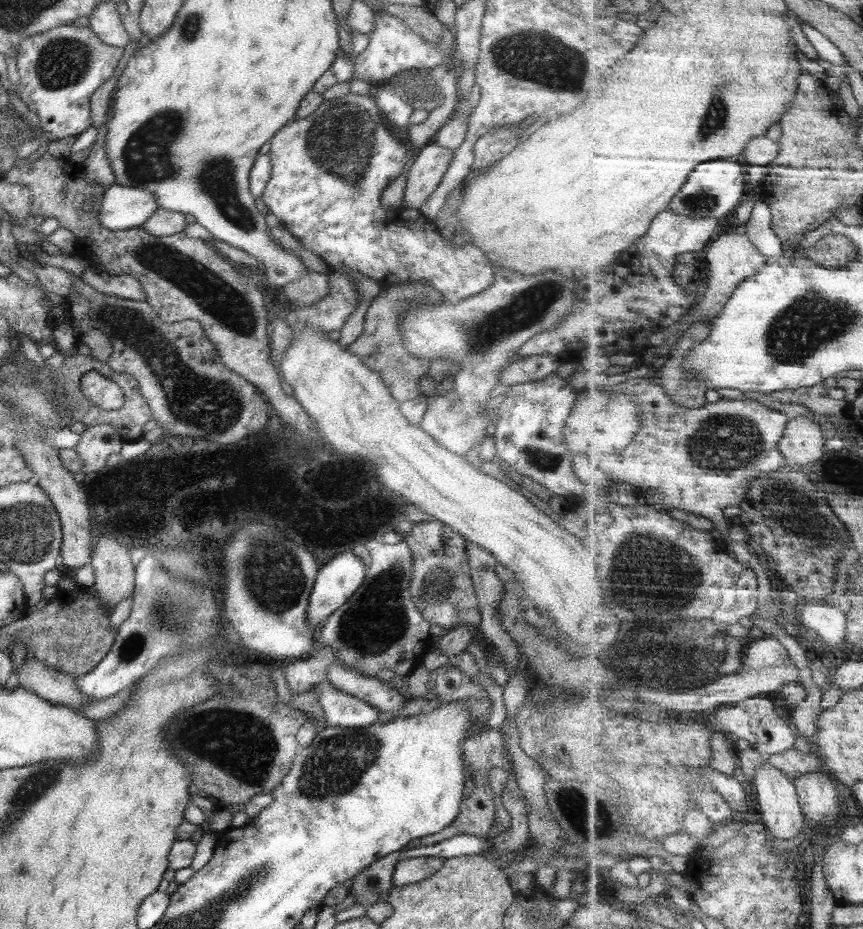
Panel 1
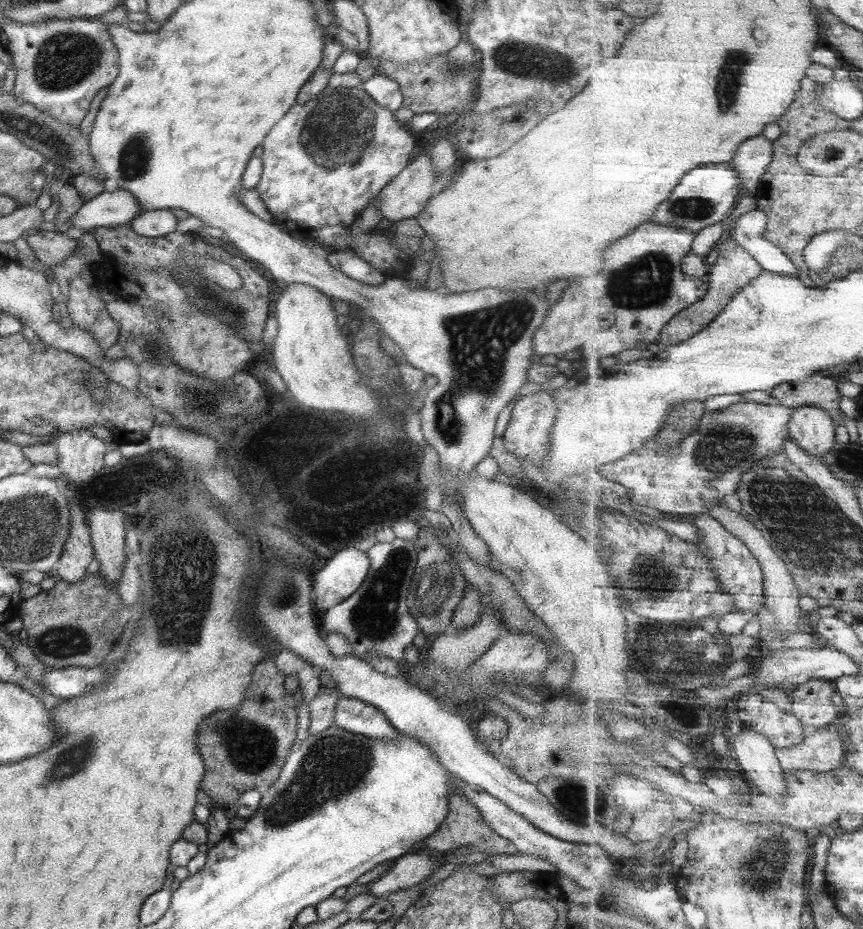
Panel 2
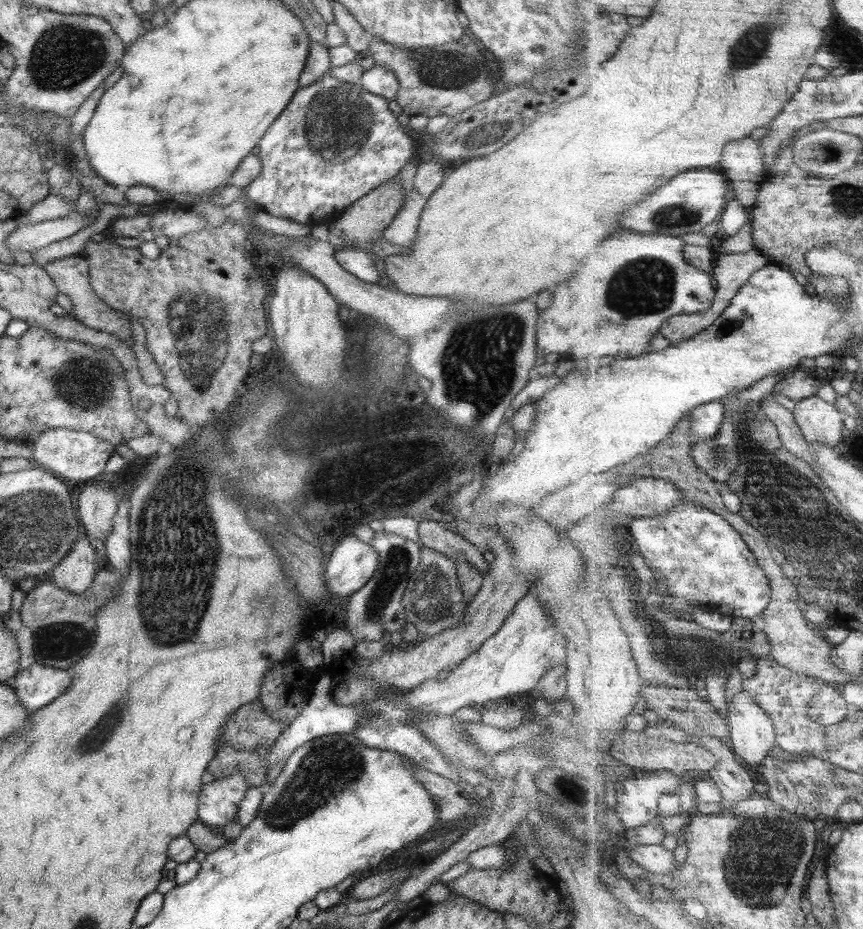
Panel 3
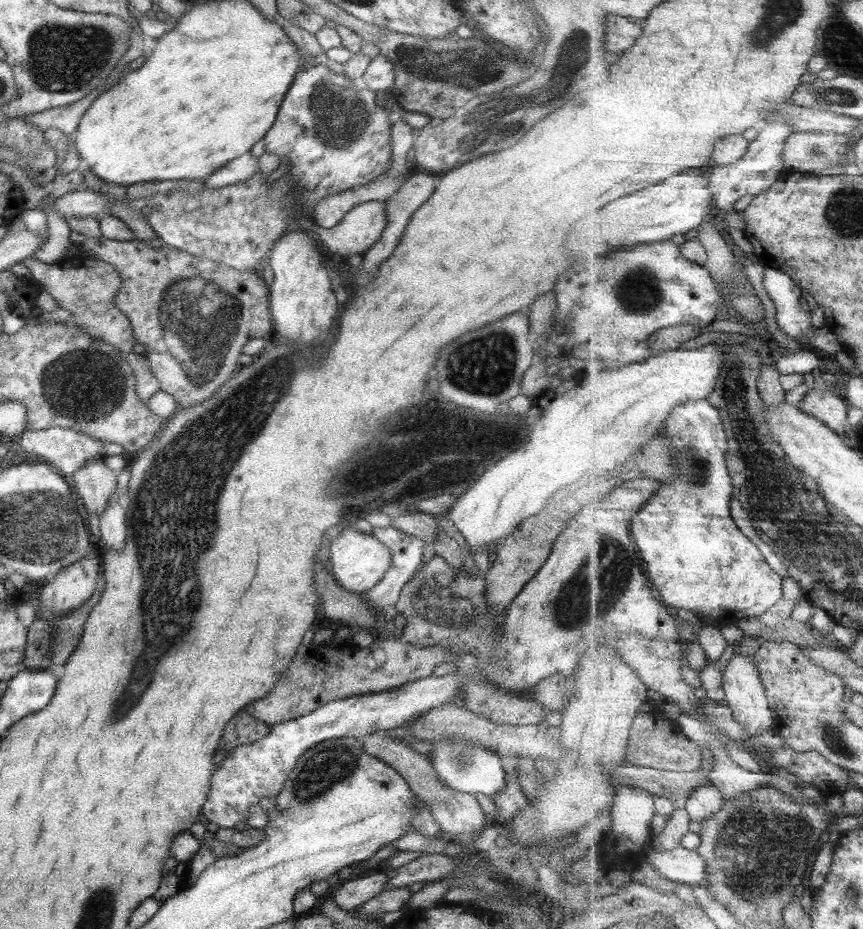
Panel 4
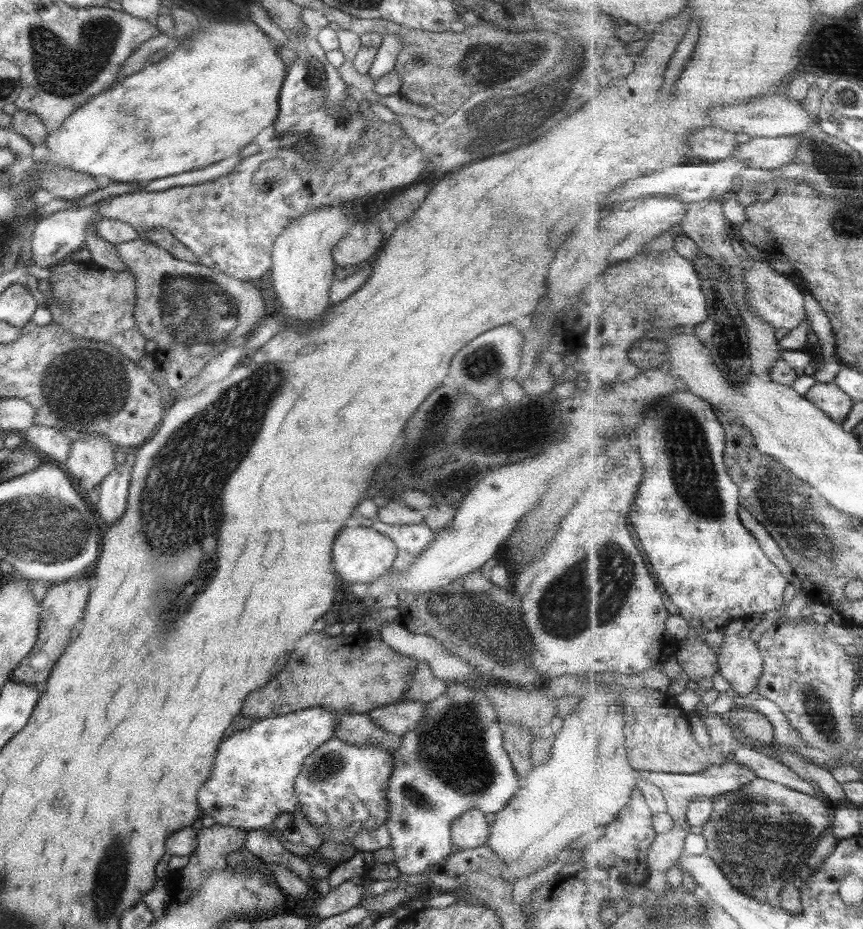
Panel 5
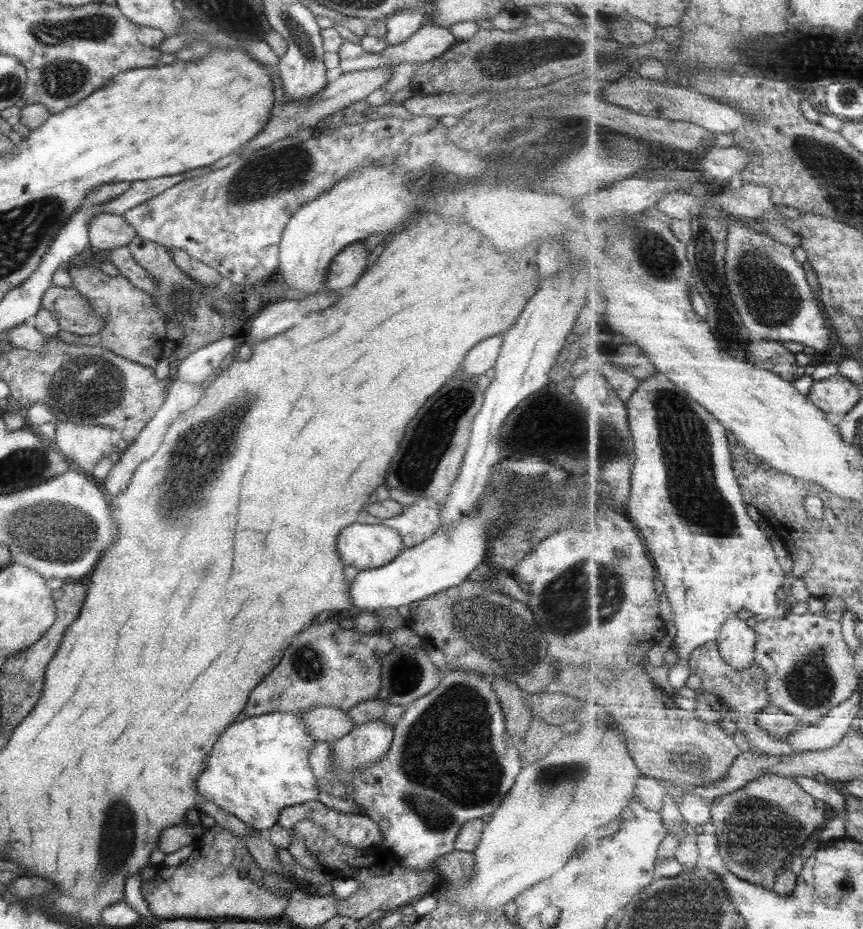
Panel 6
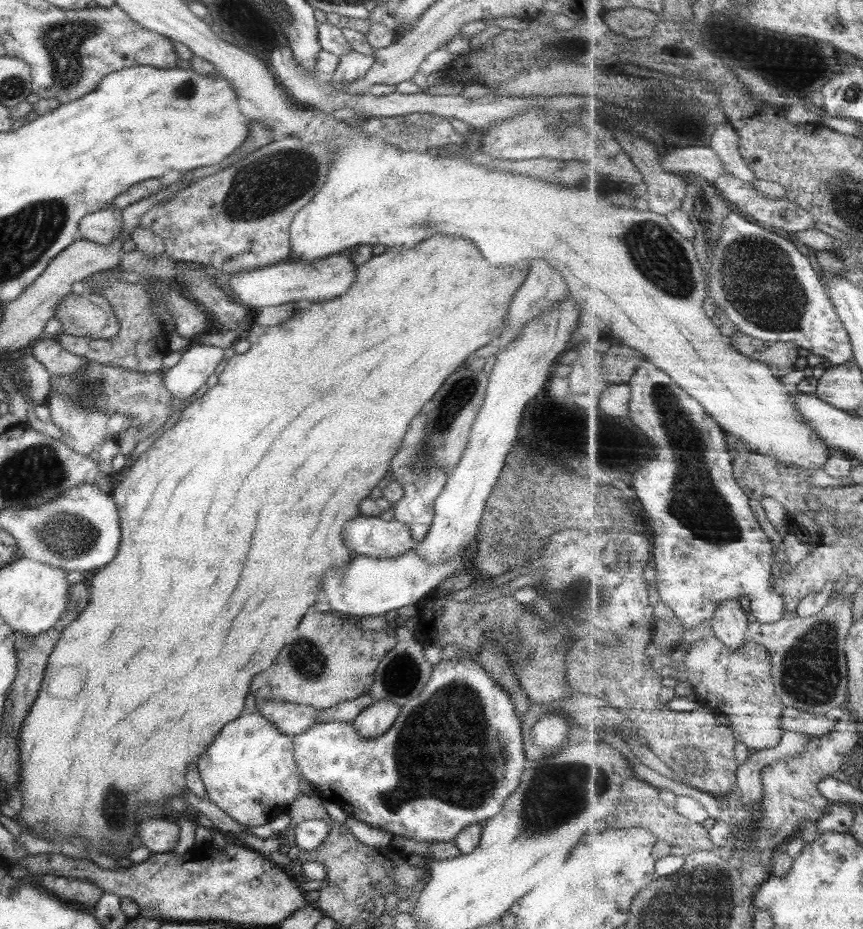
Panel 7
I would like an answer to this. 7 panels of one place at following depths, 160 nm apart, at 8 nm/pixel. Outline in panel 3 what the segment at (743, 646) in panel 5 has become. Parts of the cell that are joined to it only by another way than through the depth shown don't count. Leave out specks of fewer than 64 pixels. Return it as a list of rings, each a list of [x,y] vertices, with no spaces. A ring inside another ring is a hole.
[[[741,689],[728,707],[728,720],[730,723],[730,747],[748,765],[762,770],[765,759],[770,757],[770,752],[778,744],[778,733],[774,722],[768,717],[768,712],[763,710],[754,699],[754,695],[748,690]]]

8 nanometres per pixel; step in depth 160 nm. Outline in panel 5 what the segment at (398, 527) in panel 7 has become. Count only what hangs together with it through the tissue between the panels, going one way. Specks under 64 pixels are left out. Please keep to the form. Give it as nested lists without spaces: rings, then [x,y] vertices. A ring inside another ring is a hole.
[[[342,527],[331,545],[330,567],[343,588],[352,584],[371,584],[379,579],[392,565],[396,555],[395,545],[371,527]]]

